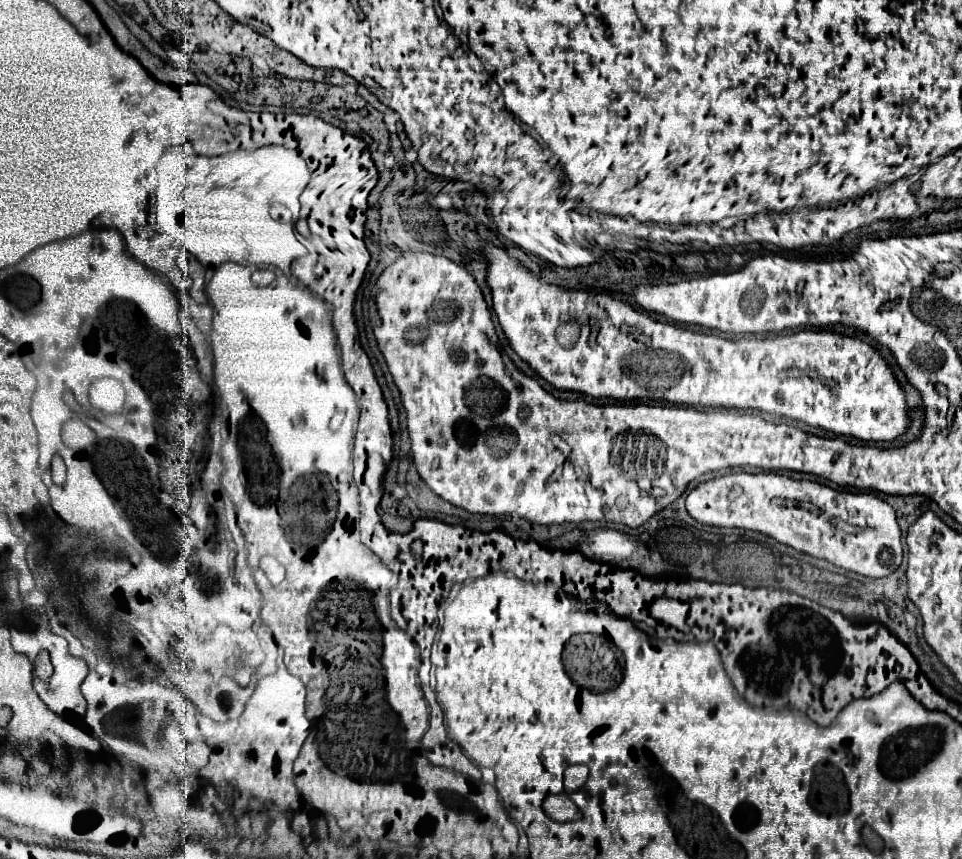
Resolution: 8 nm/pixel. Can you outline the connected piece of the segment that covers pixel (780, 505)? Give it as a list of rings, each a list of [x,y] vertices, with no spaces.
[[[734,473],[694,487],[686,497],[686,509],[702,525],[758,531],[864,577],[888,577],[902,563],[902,533],[896,513],[872,493],[842,493],[822,483],[794,481],[776,473],[756,473],[754,477]]]

